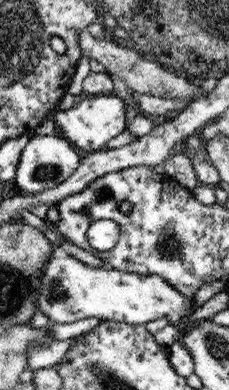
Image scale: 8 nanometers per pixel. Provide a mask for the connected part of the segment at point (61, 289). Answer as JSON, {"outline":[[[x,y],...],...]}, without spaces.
{"outline":[[[57,252],[54,258],[46,264],[46,272],[42,276],[42,292],[38,298],[37,310],[45,313],[51,323],[69,324],[77,322],[83,318],[100,318],[105,321],[115,321],[127,324],[145,324],[151,320],[166,318],[171,324],[183,332],[187,328],[185,322],[181,323],[181,318],[187,318],[195,312],[193,307],[193,297],[186,293],[179,292],[174,285],[170,285],[162,276],[145,276],[135,272],[119,271],[112,267],[91,267],[79,261],[77,258]]]}

